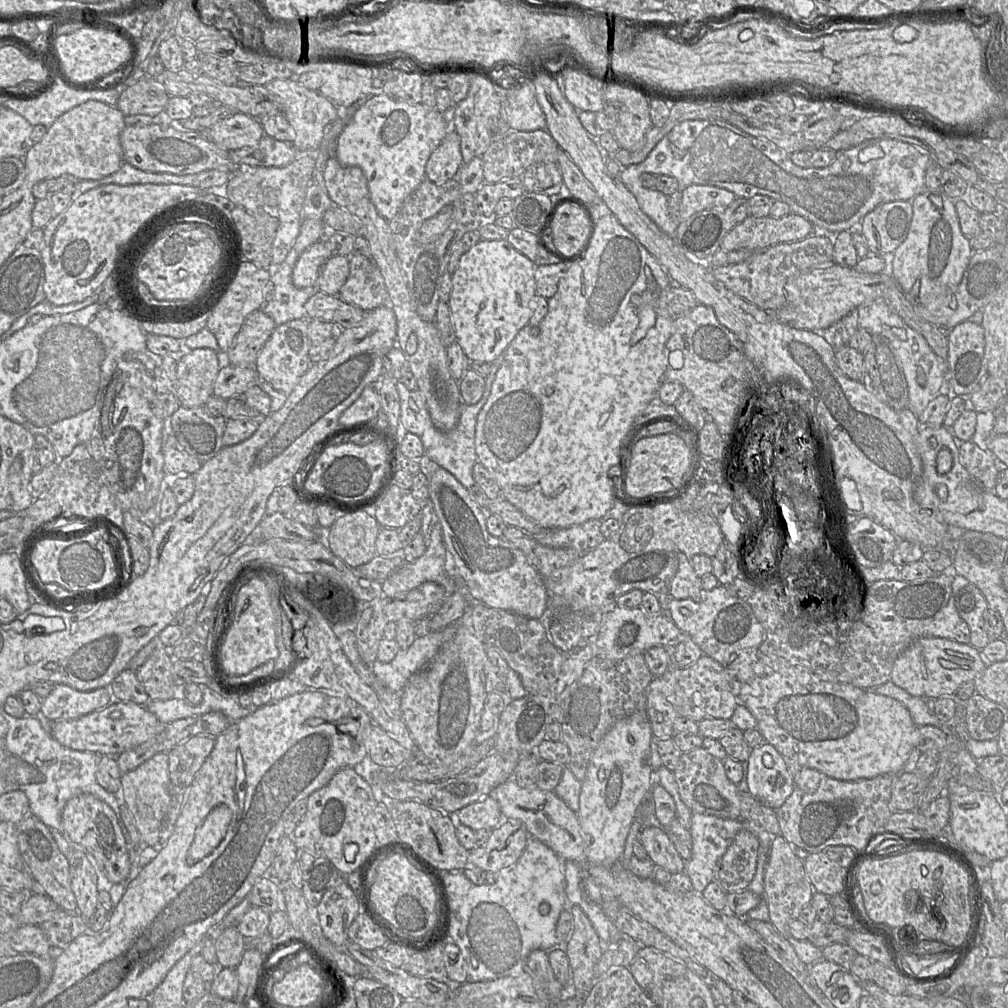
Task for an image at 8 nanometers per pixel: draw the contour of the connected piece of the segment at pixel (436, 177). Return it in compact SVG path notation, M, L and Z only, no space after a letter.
M450 130L431 153L425 166L425 177L435 184L443 184L456 178L462 165L460 137Z

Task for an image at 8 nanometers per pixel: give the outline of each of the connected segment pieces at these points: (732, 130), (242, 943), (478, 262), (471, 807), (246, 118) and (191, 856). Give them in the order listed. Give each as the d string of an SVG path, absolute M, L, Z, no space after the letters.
M692 119L675 125L643 162L622 168L619 178L636 197L642 211L661 231L673 238L680 219L671 216L668 197L665 194L642 185L643 173L671 176L678 181L679 189L692 184L716 186L747 200L755 195L765 195L775 201L786 203L791 213L802 216L812 223L816 232L834 235L841 231L854 231L866 214L883 203L912 201L914 197L926 191L925 172L931 164L933 163L928 152L915 145L896 139L870 139L838 152L836 159L827 167L801 168L791 161L790 154L767 139L752 136L727 122Z
M232 926L223 931L214 941L219 967L236 968L246 950L246 939Z
M480 239L459 260L456 271L452 274L452 292L448 306L456 341L462 347L468 360L492 363L503 353L518 334L529 323L533 314L531 299L536 295L536 264L517 251L508 241Z
M490 795L485 800L471 803L456 813L459 823L473 831L492 830L504 820L498 802Z
M235 112L214 124L211 129L212 141L227 151L256 146L264 136L259 120L242 112Z
M216 806L197 829L187 854L187 863L193 865L212 853L226 835L232 813L228 806Z

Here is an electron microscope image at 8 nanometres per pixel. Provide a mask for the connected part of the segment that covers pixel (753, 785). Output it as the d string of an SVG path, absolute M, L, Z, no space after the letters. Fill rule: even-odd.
M767 742L751 748L747 760L747 786L751 796L769 808L778 809L794 790L794 778L783 756ZM769 753L774 761L771 768L763 764L762 756Z

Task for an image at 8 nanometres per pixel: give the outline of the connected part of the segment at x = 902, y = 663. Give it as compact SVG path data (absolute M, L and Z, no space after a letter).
M920 637L896 659L890 681L919 698L954 697L963 684L973 681L986 667L980 650L970 644L961 644L953 639Z

